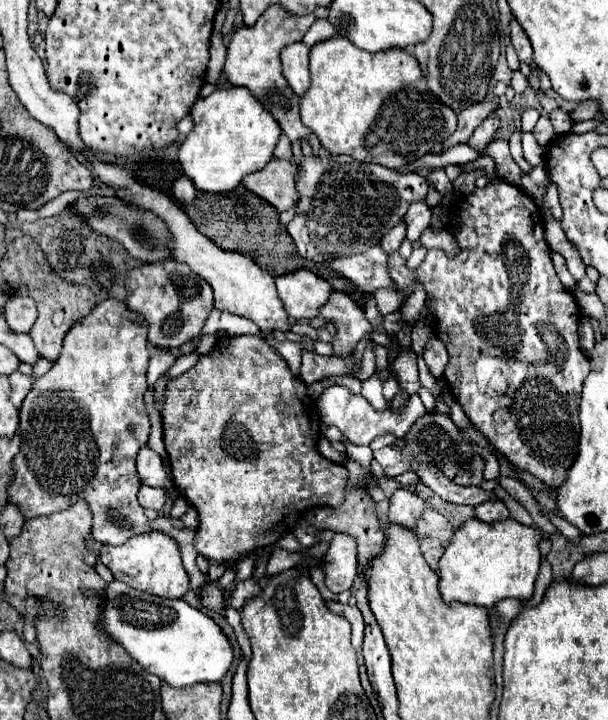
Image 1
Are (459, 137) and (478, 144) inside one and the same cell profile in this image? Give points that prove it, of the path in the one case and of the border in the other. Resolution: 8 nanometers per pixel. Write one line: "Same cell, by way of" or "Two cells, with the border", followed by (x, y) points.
Two cells, with the border (468, 144), (477, 126), (489, 114), (492, 114), (492, 111), (497, 110)

